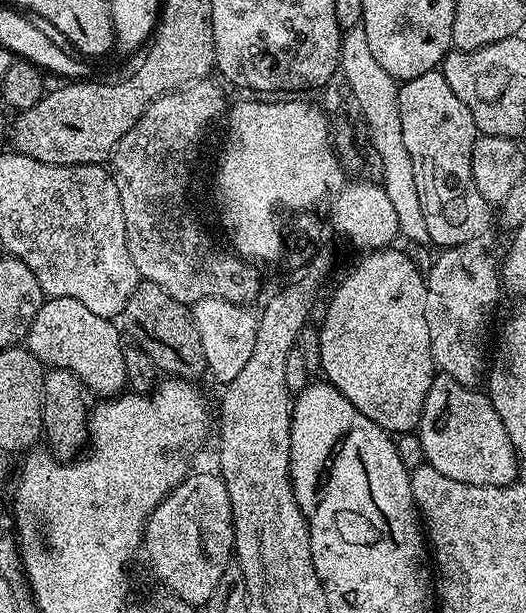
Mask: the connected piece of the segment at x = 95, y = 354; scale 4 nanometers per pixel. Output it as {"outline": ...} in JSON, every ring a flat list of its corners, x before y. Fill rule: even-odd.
{"outline":[[72,297,47,298,40,313,36,313,36,321,32,321,24,343,47,368,68,369,76,373,87,392,95,391,98,397,108,397,126,387,126,347,122,343,123,336,120,331,118,336,114,326,111,320,96,317,92,309,80,305,80,301]]}

